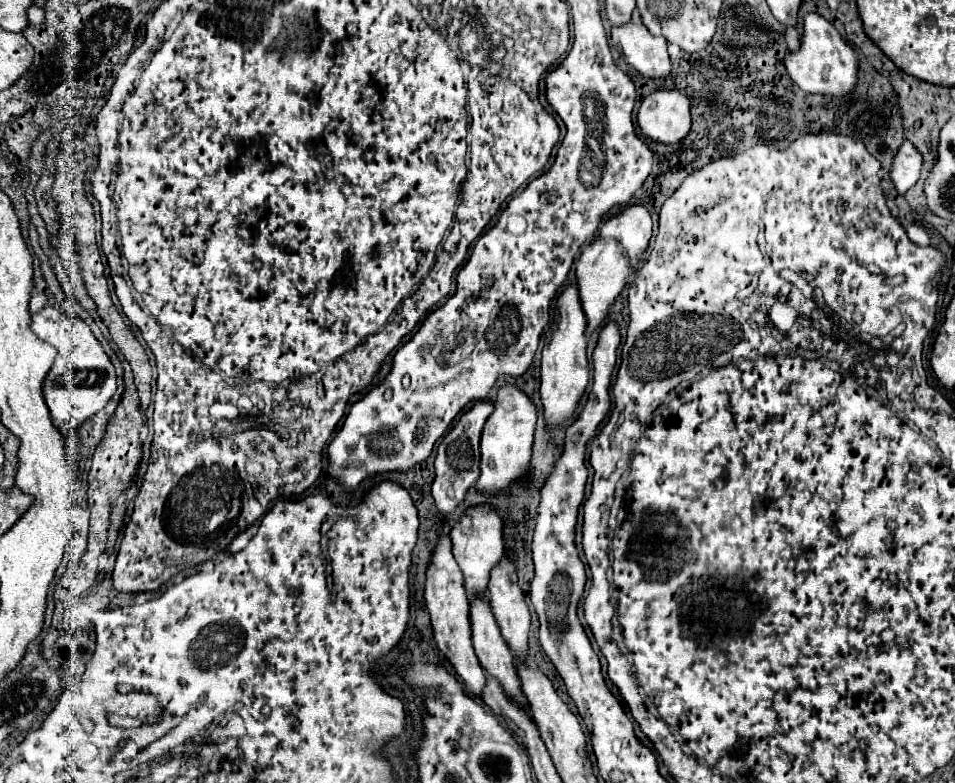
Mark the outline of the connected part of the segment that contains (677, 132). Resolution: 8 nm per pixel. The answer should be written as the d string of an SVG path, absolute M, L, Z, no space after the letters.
M668 89L650 93L638 109L640 131L658 143L678 143L690 131L690 101Z

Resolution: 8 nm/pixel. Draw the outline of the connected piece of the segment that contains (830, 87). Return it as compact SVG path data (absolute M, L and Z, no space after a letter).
M806 13L802 19L800 47L784 55L784 67L792 81L806 93L822 93L844 97L856 85L858 75L858 57L854 49L840 37L836 27L816 13Z

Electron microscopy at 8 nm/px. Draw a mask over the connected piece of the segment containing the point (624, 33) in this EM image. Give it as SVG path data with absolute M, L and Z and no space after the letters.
M636 23L614 25L610 39L612 39L614 47L620 47L624 61L630 67L634 67L638 73L642 73L644 77L666 77L670 73L672 65L670 65L670 57L668 57L668 51L666 51L668 41L664 37L654 37L644 25L636 25Z

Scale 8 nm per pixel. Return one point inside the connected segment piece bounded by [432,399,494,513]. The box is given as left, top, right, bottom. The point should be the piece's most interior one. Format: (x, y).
(457, 464)

